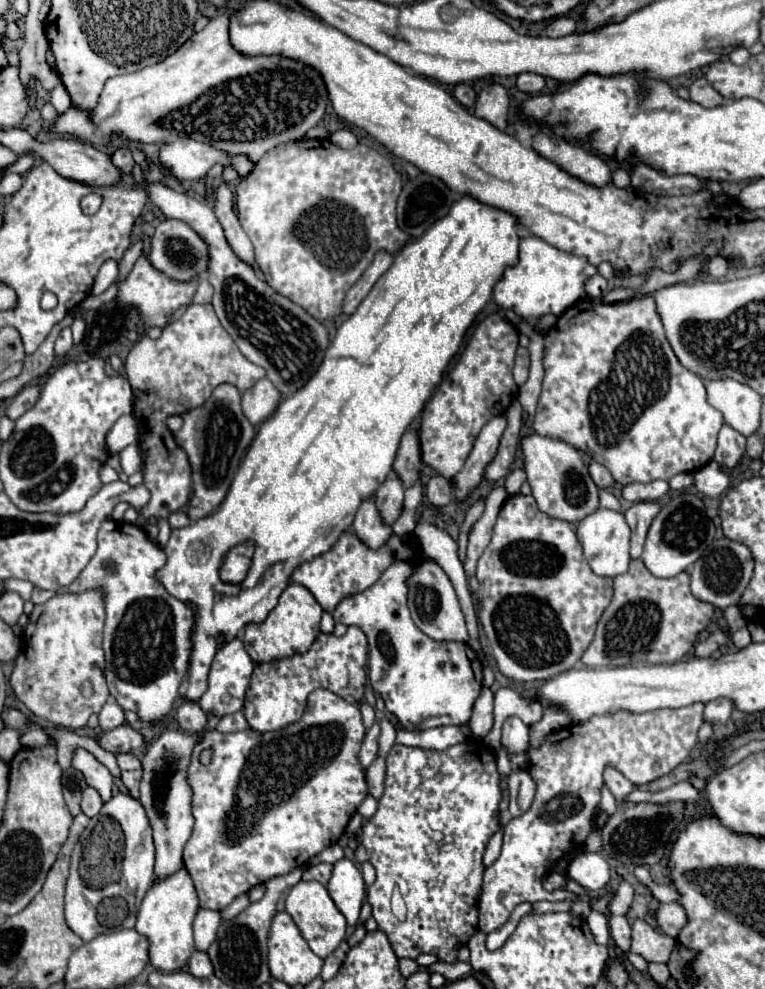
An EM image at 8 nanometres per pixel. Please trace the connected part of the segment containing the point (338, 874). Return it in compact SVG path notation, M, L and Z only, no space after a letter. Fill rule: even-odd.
M340 859L338 863L334 863L332 877L326 887L336 907L344 913L347 925L354 927L366 895L366 885L360 869L350 859Z

